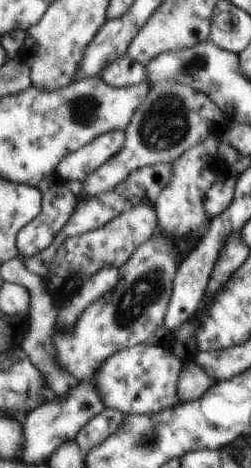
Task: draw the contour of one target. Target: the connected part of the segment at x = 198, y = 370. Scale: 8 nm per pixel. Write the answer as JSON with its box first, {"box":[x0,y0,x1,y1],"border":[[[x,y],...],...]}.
{"box":[176,360,216,404],"border":[[[183,360],[176,380],[177,401],[181,404],[197,400],[214,383],[216,381],[201,366],[197,366],[194,361]]]}

